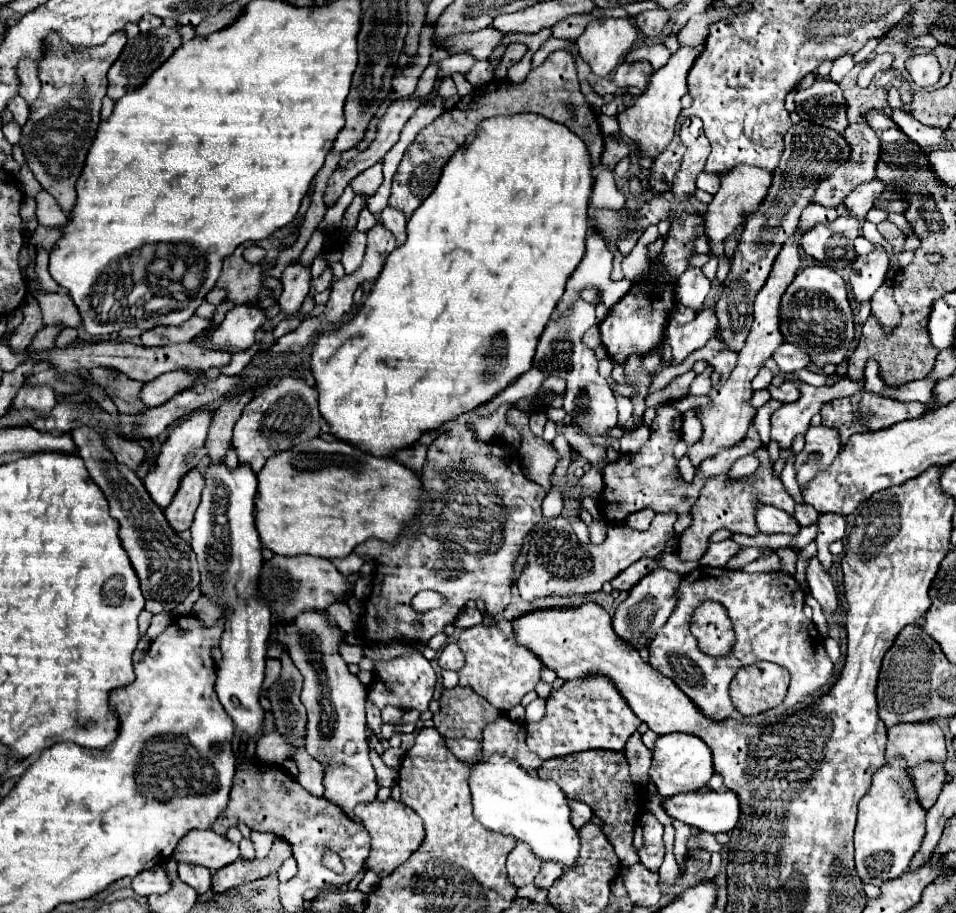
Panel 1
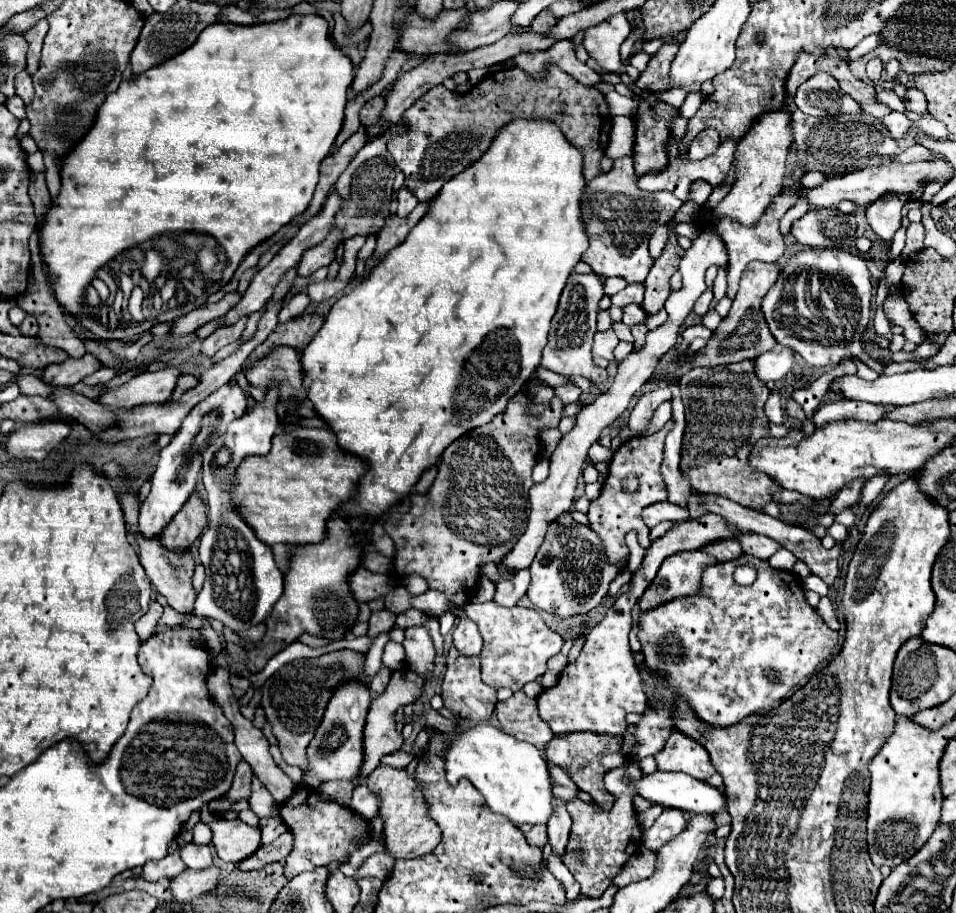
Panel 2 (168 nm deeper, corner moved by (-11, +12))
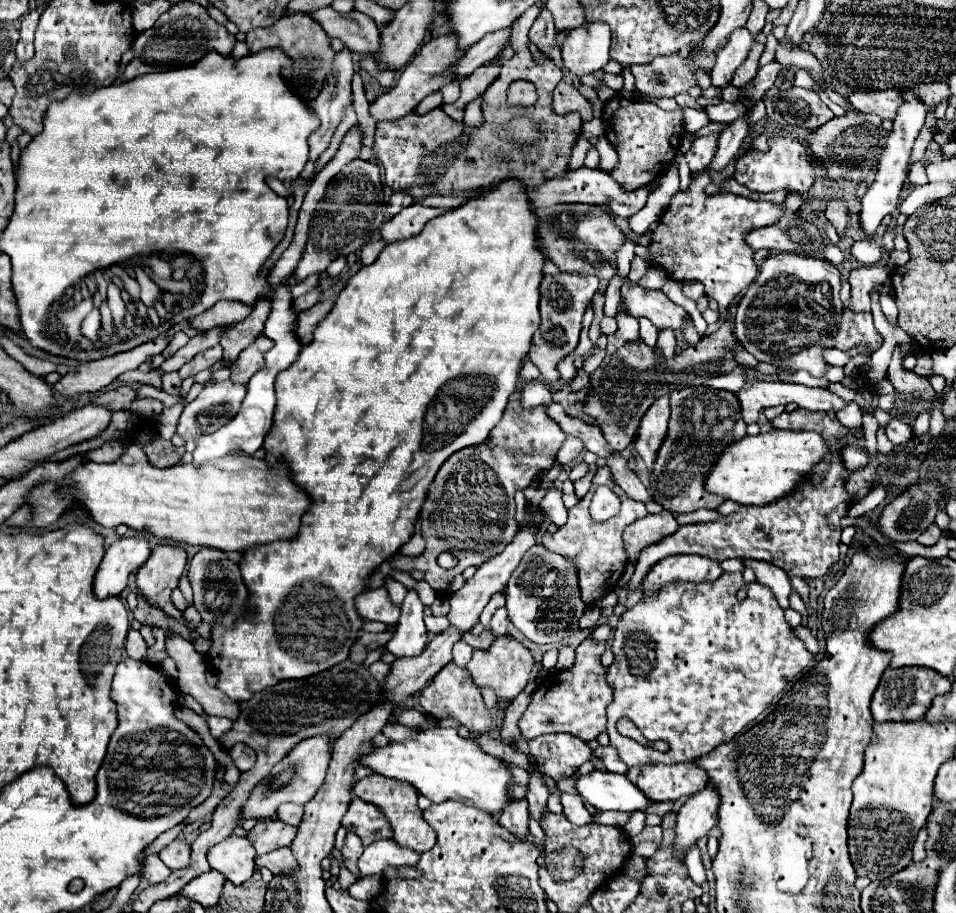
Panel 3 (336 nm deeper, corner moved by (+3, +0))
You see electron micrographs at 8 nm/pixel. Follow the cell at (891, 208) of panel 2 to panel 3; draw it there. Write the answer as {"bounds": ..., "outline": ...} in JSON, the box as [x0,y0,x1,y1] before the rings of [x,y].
{"bounds":[860,88,926,236],"outline":[[[908,88],[902,92],[902,100],[904,104],[898,108],[896,112],[896,118],[894,118],[894,126],[892,126],[892,132],[886,140],[886,146],[882,150],[882,156],[878,158],[878,172],[876,172],[876,180],[874,184],[868,188],[866,196],[862,198],[862,212],[860,212],[860,224],[862,224],[862,230],[868,234],[868,236],[874,236],[876,228],[880,226],[880,222],[884,220],[884,216],[888,214],[894,214],[894,210],[898,208],[900,204],[900,198],[902,198],[902,182],[904,182],[904,176],[906,176],[906,166],[908,166],[908,158],[910,158],[910,152],[912,152],[912,146],[914,146],[914,140],[918,138],[922,126],[924,126],[924,116],[926,116],[926,106],[922,104],[922,100],[918,98],[918,94]]]}

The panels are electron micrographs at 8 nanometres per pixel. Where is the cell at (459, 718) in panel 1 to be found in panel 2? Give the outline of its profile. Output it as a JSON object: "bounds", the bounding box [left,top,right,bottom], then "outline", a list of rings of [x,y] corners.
{"bounds":[442,648,496,722],"outline":[[[454,648],[446,654],[446,674],[442,680],[442,698],[444,706],[470,722],[486,722],[492,718],[496,704],[496,690],[486,686],[480,678],[480,660],[478,656],[462,656]]]}

